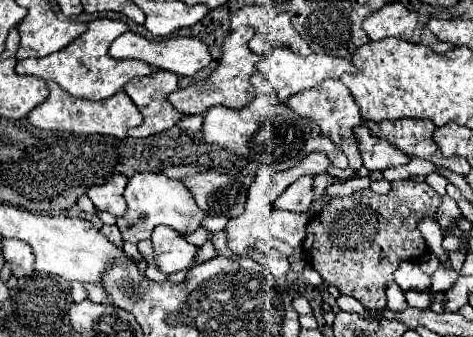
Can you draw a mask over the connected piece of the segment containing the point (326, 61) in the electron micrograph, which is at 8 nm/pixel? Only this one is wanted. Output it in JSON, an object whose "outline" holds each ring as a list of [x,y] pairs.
{"outline":[[[274,47],[264,59],[258,61],[256,69],[264,73],[264,77],[270,81],[270,85],[278,91],[278,97],[282,101],[286,101],[294,93],[300,93],[304,89],[312,89],[314,85],[318,85],[324,79],[340,79],[344,73],[352,71],[354,65],[350,61],[346,61],[342,57],[334,57],[334,55],[316,55],[316,53],[312,53],[308,57],[302,57],[302,55],[292,53],[286,47]]]}

